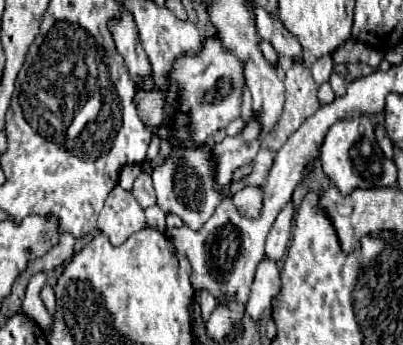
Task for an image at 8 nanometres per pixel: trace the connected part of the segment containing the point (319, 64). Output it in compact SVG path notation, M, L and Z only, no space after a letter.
M325 55L325 57L317 59L313 63L313 67L311 67L311 73L313 73L313 79L315 79L317 85L325 83L331 77L331 73L333 73L333 59L331 59L331 55Z

